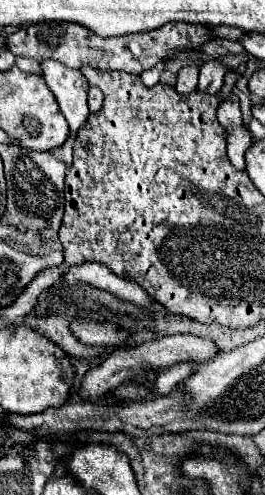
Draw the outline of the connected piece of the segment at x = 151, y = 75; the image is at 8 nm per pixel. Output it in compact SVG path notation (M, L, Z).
M159 63L157 67L153 67L153 69L145 71L145 73L141 73L141 81L143 81L143 85L153 87L155 83L159 83L159 73L161 73L161 71L163 71L163 63Z

